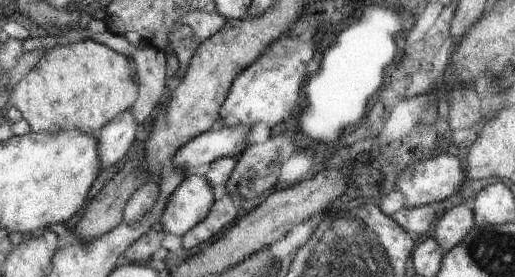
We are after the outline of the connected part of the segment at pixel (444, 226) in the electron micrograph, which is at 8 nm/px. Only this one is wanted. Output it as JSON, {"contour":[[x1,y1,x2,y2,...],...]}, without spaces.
{"contour":[[459,204,448,209,437,219,433,227,433,237,444,252,454,248,473,229,474,212,466,204]]}

